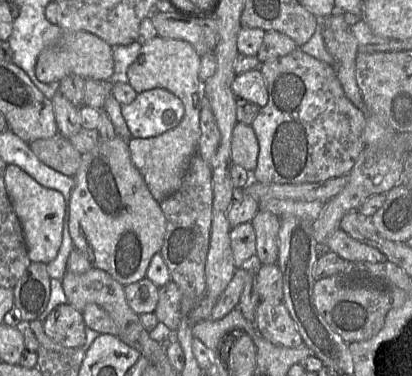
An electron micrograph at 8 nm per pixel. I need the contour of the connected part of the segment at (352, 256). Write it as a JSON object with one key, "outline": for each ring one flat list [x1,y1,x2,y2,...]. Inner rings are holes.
{"outline":[[341,228,334,231,329,237,324,251,326,250,338,254,348,262,382,263,387,261,386,256,378,249,353,239]]}

